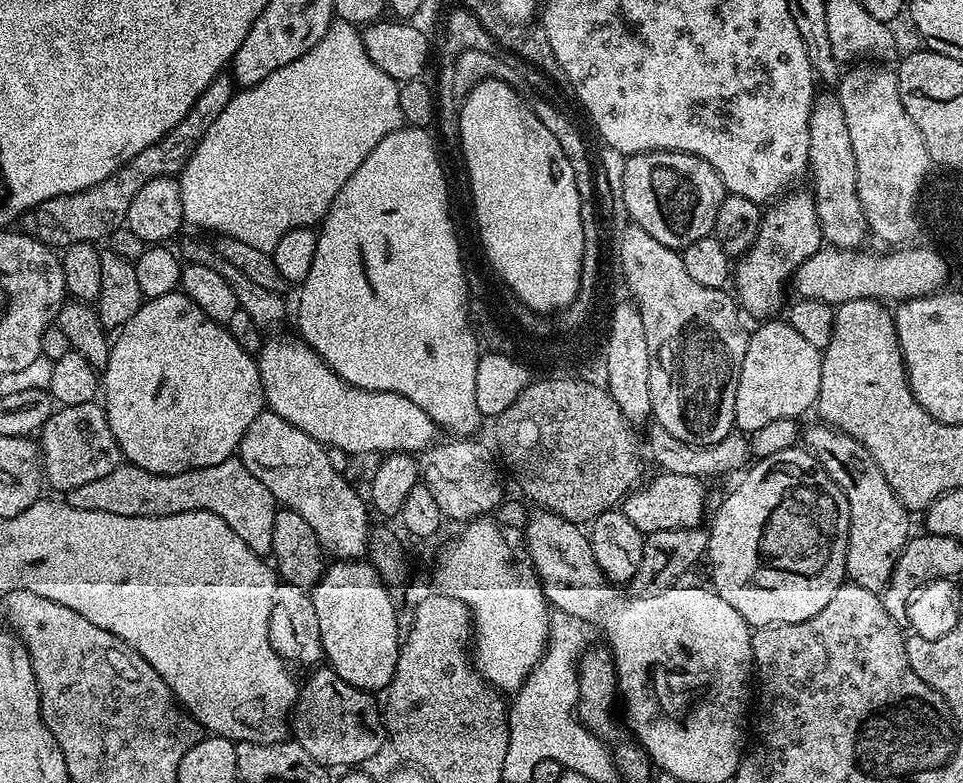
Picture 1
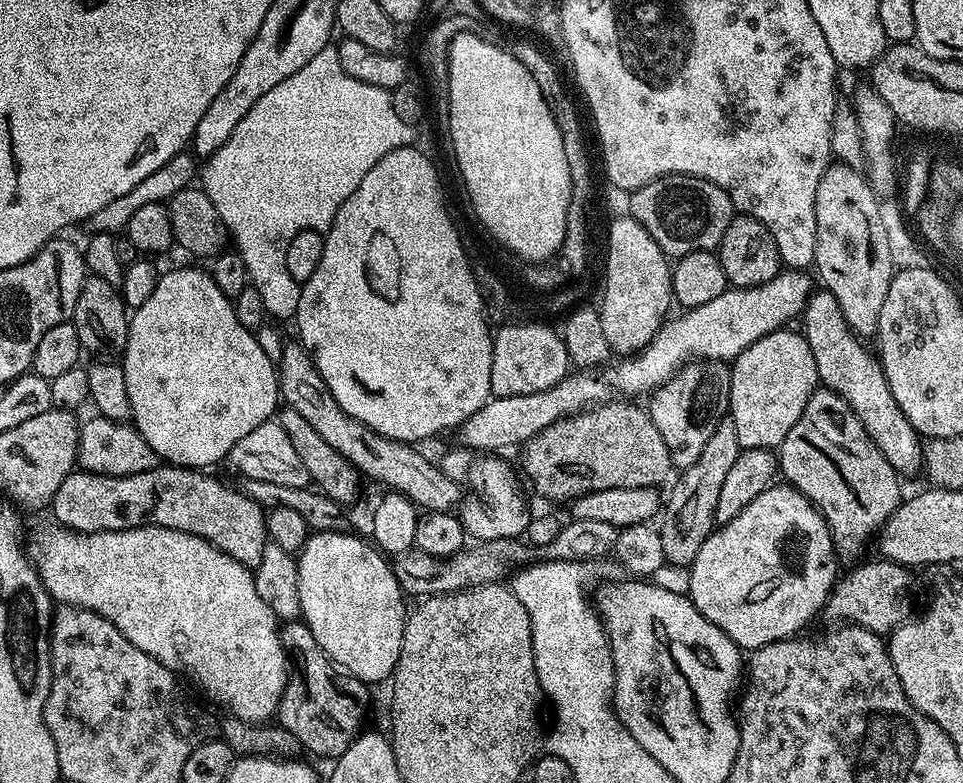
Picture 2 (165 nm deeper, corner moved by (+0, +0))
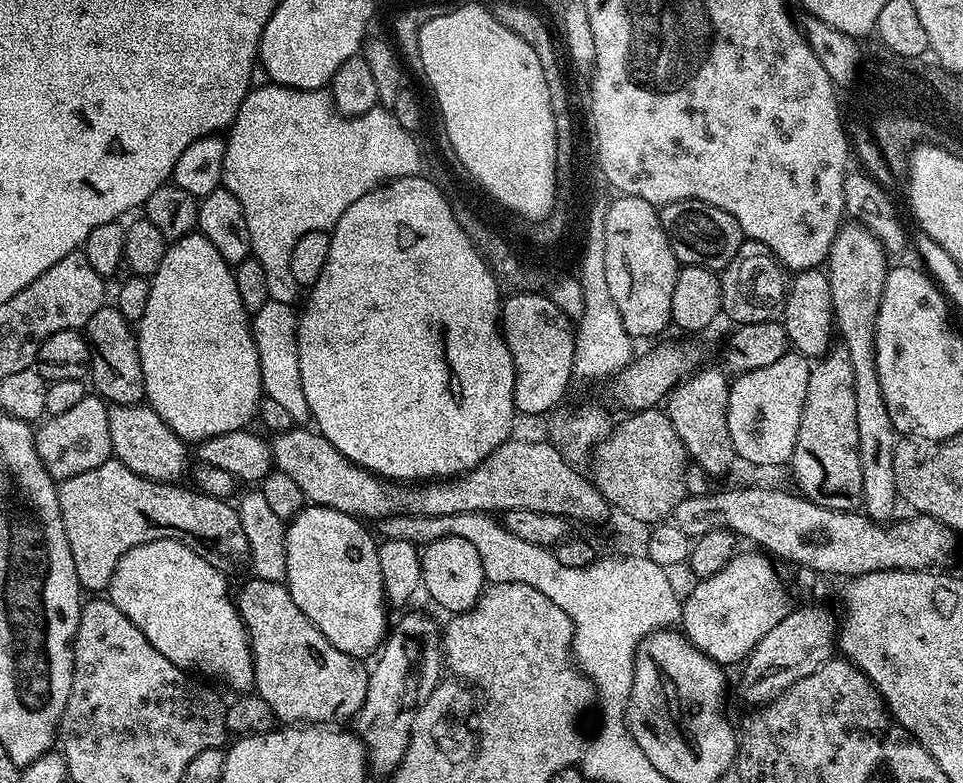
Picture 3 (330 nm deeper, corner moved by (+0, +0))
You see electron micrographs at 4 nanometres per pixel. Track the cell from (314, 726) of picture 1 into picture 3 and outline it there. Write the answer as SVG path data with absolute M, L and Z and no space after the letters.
M248 578L234 599L252 646L255 695L262 697L266 706L274 710L277 721L288 726L332 726L340 722L336 720L351 721L366 698L370 672L367 667L364 669L365 661L331 644L326 634L322 634L322 630L298 610L287 583Z

